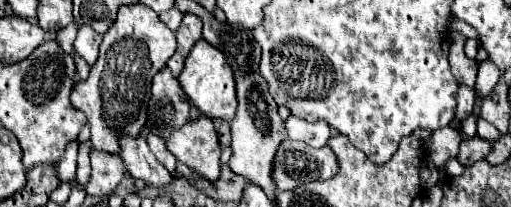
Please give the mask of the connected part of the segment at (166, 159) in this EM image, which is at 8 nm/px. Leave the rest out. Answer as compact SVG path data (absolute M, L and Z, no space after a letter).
M148 135L146 137L146 141L148 141L148 147L150 147L150 151L154 153L154 157L170 171L170 173L174 173L176 171L176 157L166 149L166 145L164 145L164 139L160 139L160 137L156 137L156 135Z

